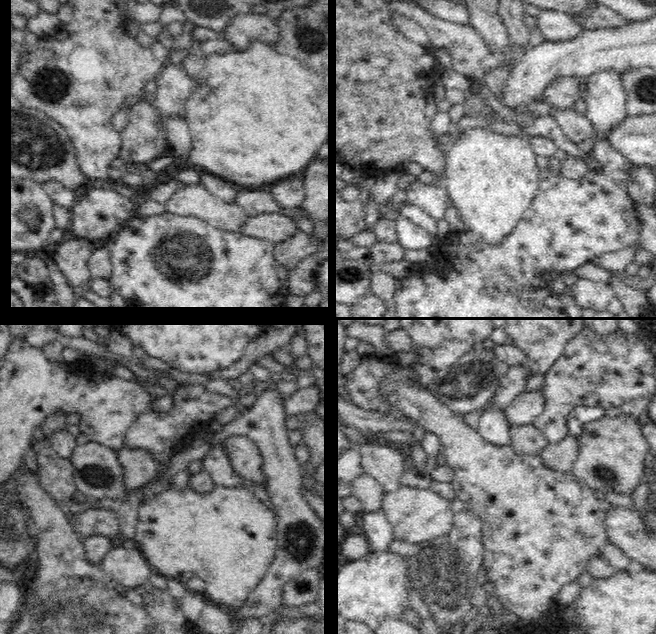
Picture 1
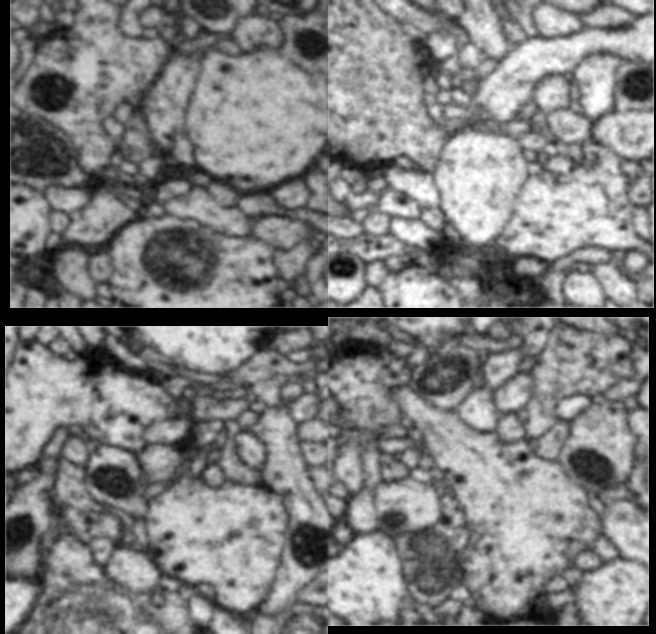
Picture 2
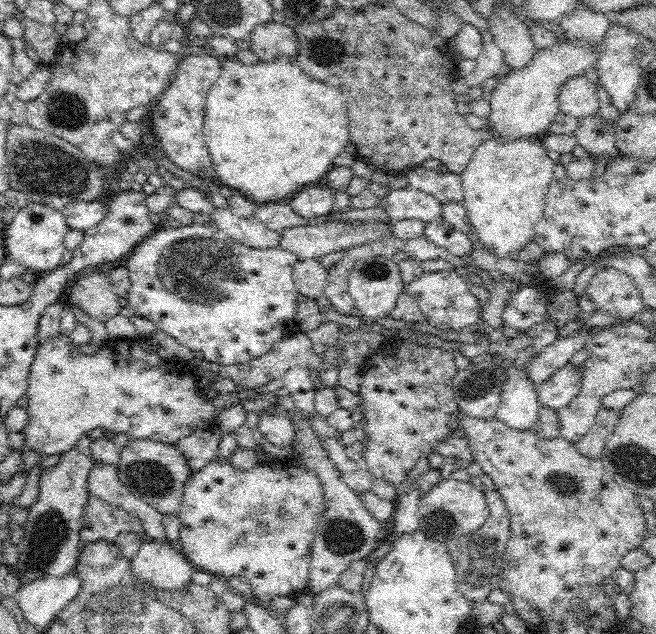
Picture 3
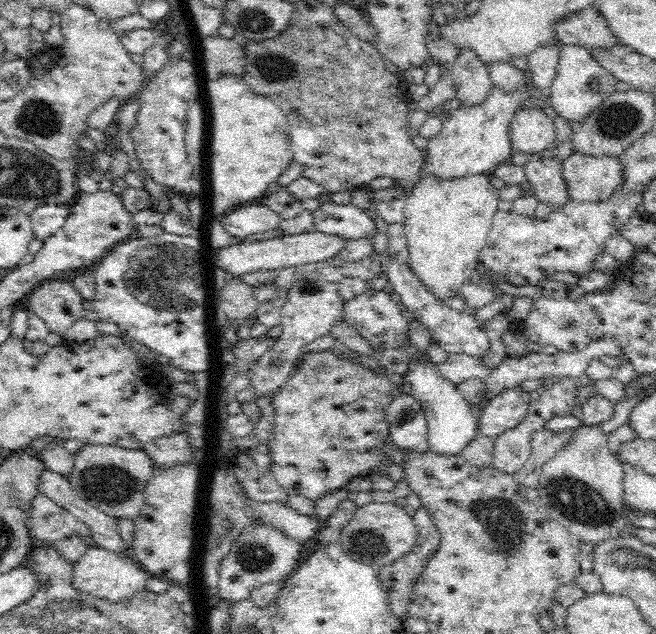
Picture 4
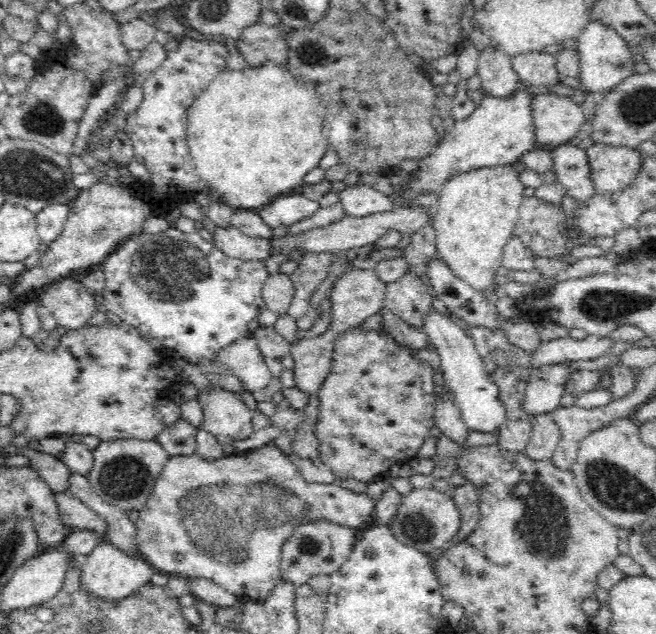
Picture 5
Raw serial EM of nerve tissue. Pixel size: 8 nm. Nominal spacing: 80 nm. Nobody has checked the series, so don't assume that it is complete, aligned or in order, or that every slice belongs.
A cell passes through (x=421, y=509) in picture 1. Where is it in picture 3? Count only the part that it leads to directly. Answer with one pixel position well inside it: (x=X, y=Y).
(x=453, y=509)

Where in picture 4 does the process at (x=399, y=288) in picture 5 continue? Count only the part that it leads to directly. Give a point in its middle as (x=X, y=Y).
(x=375, y=315)

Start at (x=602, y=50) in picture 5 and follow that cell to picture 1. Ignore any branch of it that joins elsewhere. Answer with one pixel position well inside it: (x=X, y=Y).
(x=606, y=96)

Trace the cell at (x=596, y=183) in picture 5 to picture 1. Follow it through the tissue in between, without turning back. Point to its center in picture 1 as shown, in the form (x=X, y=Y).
(x=644, y=139)

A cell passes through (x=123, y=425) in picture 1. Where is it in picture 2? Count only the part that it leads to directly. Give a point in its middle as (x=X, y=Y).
(x=42, y=393)

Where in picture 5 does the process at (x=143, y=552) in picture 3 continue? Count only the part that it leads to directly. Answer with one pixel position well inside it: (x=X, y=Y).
(x=108, y=573)

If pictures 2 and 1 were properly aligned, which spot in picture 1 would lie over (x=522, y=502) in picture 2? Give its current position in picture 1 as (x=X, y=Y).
(x=539, y=513)

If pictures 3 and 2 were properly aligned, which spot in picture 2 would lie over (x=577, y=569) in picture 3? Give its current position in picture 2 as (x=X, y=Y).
(x=533, y=571)

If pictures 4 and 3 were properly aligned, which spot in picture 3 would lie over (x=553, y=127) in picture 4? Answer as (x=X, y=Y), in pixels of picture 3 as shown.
(x=601, y=96)

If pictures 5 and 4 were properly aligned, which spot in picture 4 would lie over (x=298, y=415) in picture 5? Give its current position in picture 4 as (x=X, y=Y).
(x=245, y=429)

